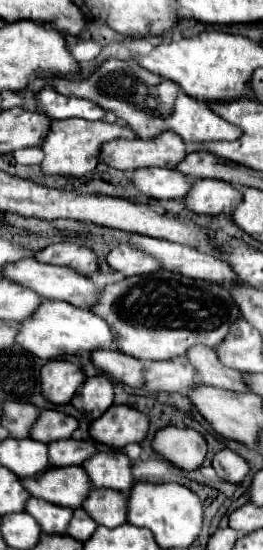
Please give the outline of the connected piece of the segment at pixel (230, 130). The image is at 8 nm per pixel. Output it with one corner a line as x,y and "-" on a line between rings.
108,59
88,79
70,81
58,75
44,75
48,87
54,87
62,95
90,99
106,111
114,111
120,119
128,123
130,129
136,131
138,137
154,137
162,133
162,129
172,129
188,143
204,143
204,141
234,141
242,135
242,131
216,113
212,113
204,103
188,97
182,87
174,81
168,81
160,75
154,75
134,61
118,61

